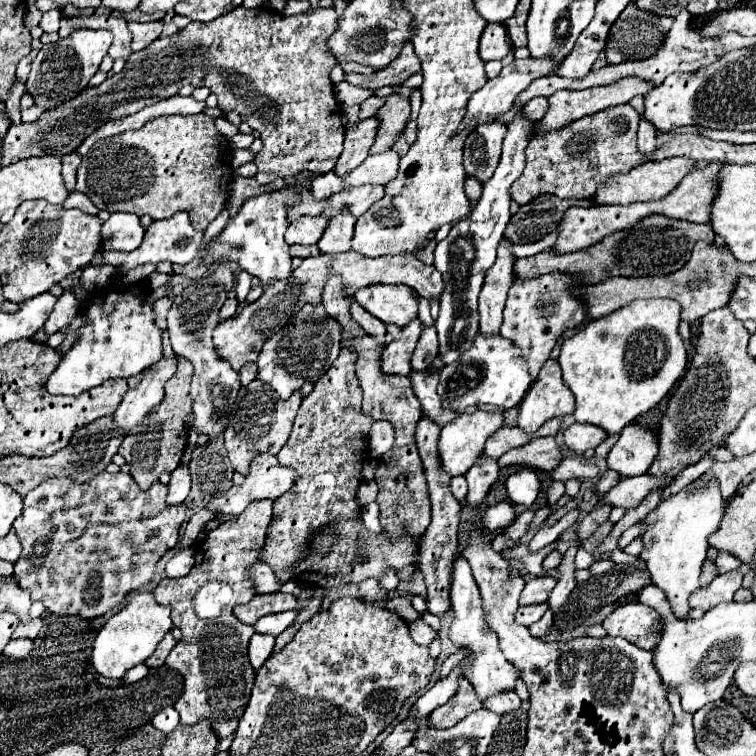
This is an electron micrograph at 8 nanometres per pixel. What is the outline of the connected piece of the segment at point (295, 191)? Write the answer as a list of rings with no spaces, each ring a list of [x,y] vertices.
[[[295,185],[283,191],[265,193],[245,201],[237,217],[229,219],[219,239],[211,245],[211,253],[203,259],[203,263],[209,265],[209,269],[215,269],[219,263],[239,263],[241,269],[257,277],[261,285],[271,285],[279,279],[287,279],[293,267],[291,267],[289,245],[285,241],[285,231],[289,227],[285,211],[301,197],[299,191],[301,187]]]

